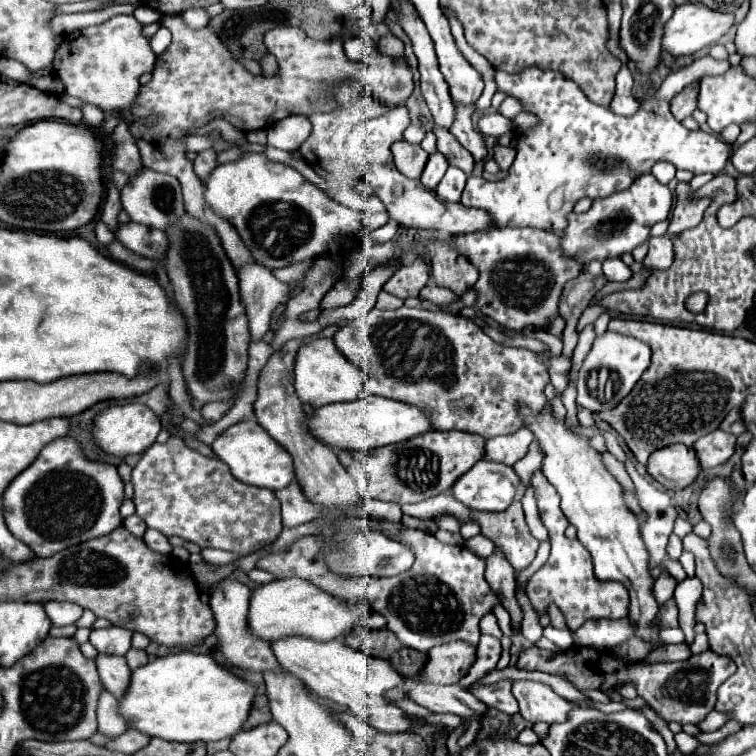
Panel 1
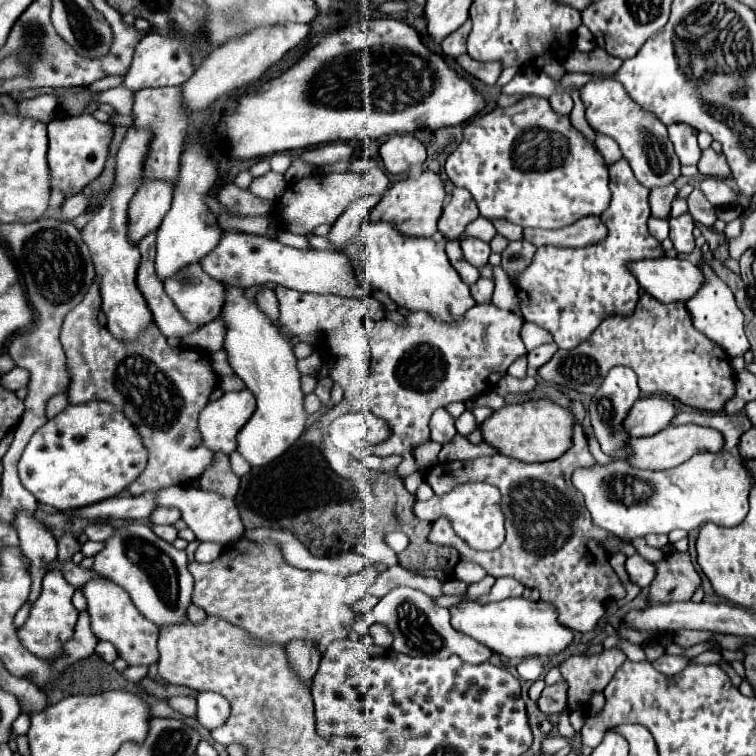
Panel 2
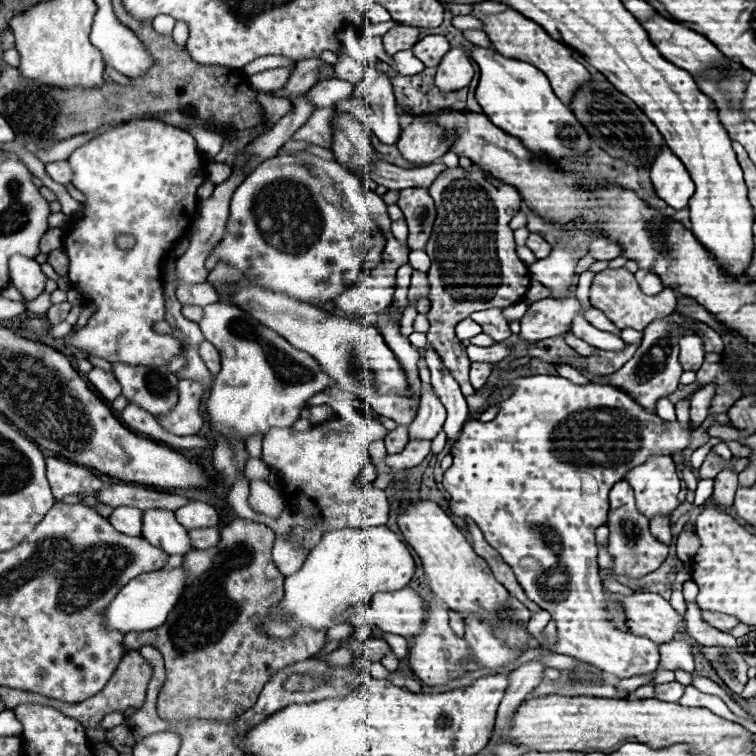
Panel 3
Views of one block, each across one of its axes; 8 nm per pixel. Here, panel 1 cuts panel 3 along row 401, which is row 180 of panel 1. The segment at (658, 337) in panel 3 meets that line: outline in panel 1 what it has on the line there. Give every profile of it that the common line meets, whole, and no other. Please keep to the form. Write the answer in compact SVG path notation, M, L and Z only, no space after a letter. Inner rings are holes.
M650 172L634 180L626 190L614 192L606 198L594 198L588 212L570 212L568 226L562 234L562 250L568 258L574 258L580 266L588 266L592 260L620 258L626 252L632 252L650 238L650 230L656 222L668 218L672 206L672 192L668 186L660 184Z

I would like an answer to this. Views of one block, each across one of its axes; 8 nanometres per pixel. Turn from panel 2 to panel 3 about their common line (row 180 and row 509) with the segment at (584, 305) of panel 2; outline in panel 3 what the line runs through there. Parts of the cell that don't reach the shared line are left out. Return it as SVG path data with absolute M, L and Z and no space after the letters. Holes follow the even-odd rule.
M620 480L610 490L610 514L608 514L608 528L610 528L610 542L608 552L614 560L614 564L608 568L614 578L626 576L626 578L642 578L648 572L654 572L668 556L668 546L658 542L650 530L648 530L648 518L636 510L634 502L634 490L626 480Z

